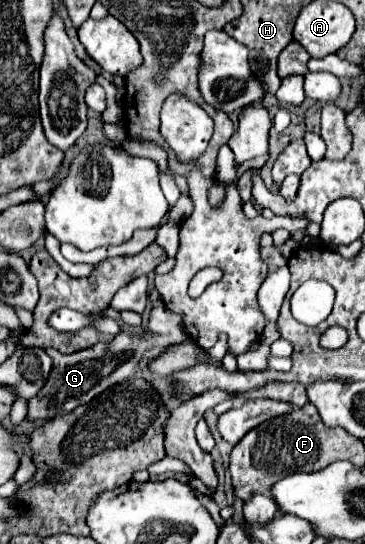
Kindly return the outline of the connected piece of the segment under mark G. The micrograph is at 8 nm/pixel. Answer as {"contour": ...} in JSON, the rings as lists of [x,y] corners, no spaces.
{"contour":[[[164,306],[152,308],[146,332],[150,334],[148,338],[142,338],[138,334],[130,334],[130,332],[120,332],[110,342],[102,342],[102,344],[96,344],[96,346],[86,348],[82,352],[74,352],[74,354],[62,354],[54,348],[48,348],[46,352],[52,358],[54,366],[52,366],[48,384],[44,384],[44,388],[32,400],[28,400],[26,418],[34,422],[34,420],[52,420],[54,416],[68,414],[74,408],[88,404],[94,396],[102,394],[106,388],[120,386],[120,384],[132,380],[150,360],[158,358],[170,346],[192,340],[184,332],[184,322],[180,320],[180,316],[172,314]]]}

